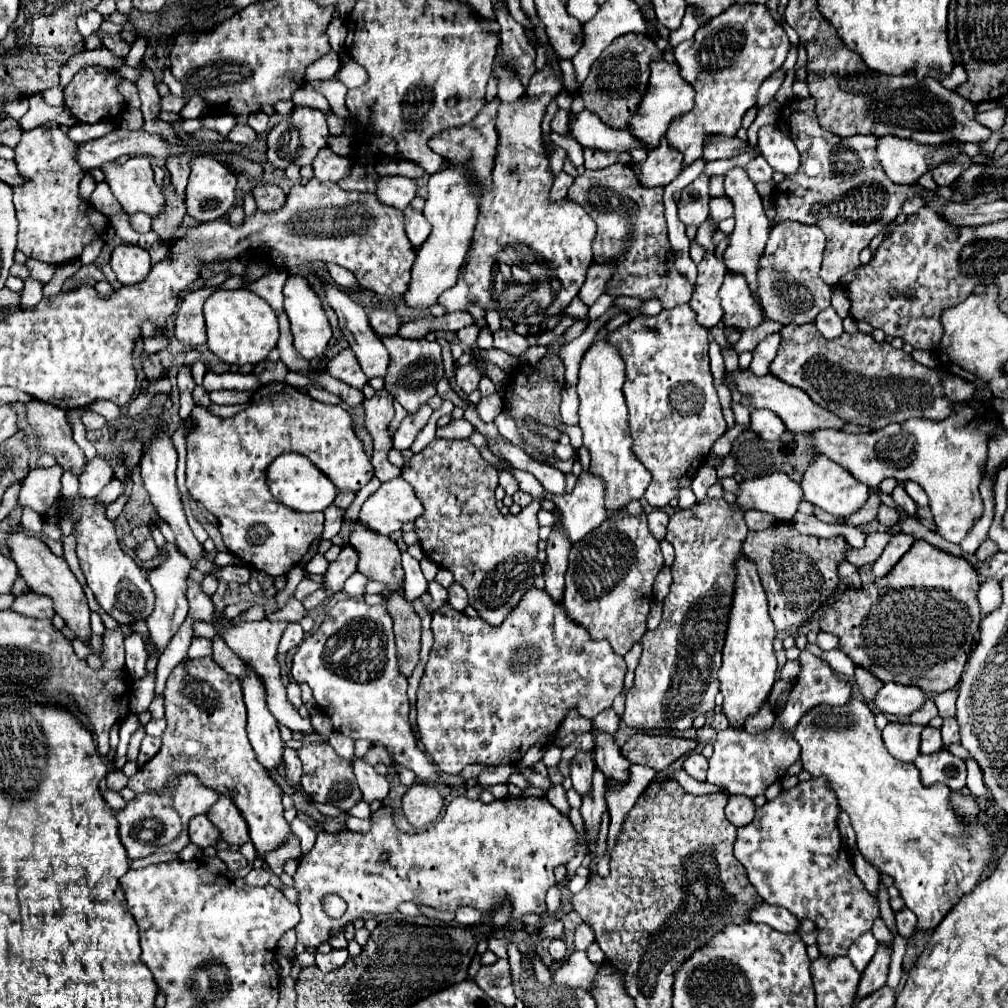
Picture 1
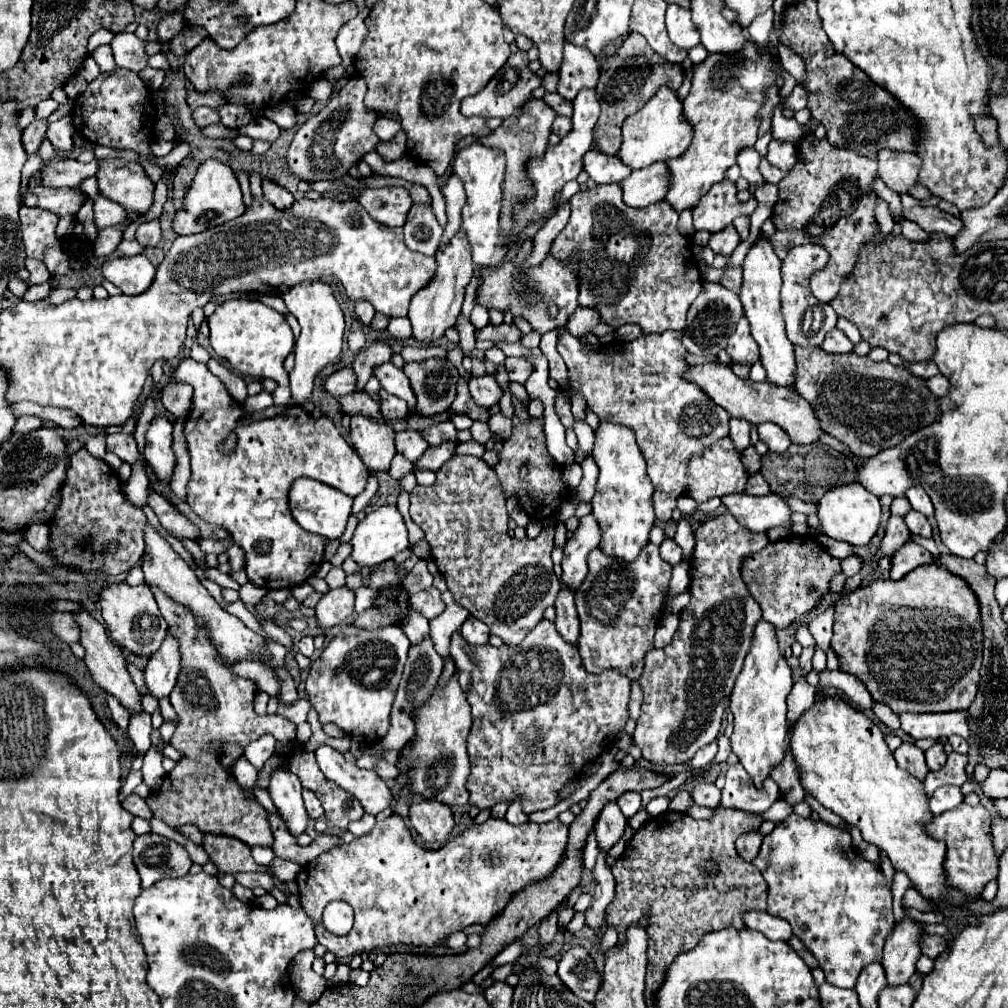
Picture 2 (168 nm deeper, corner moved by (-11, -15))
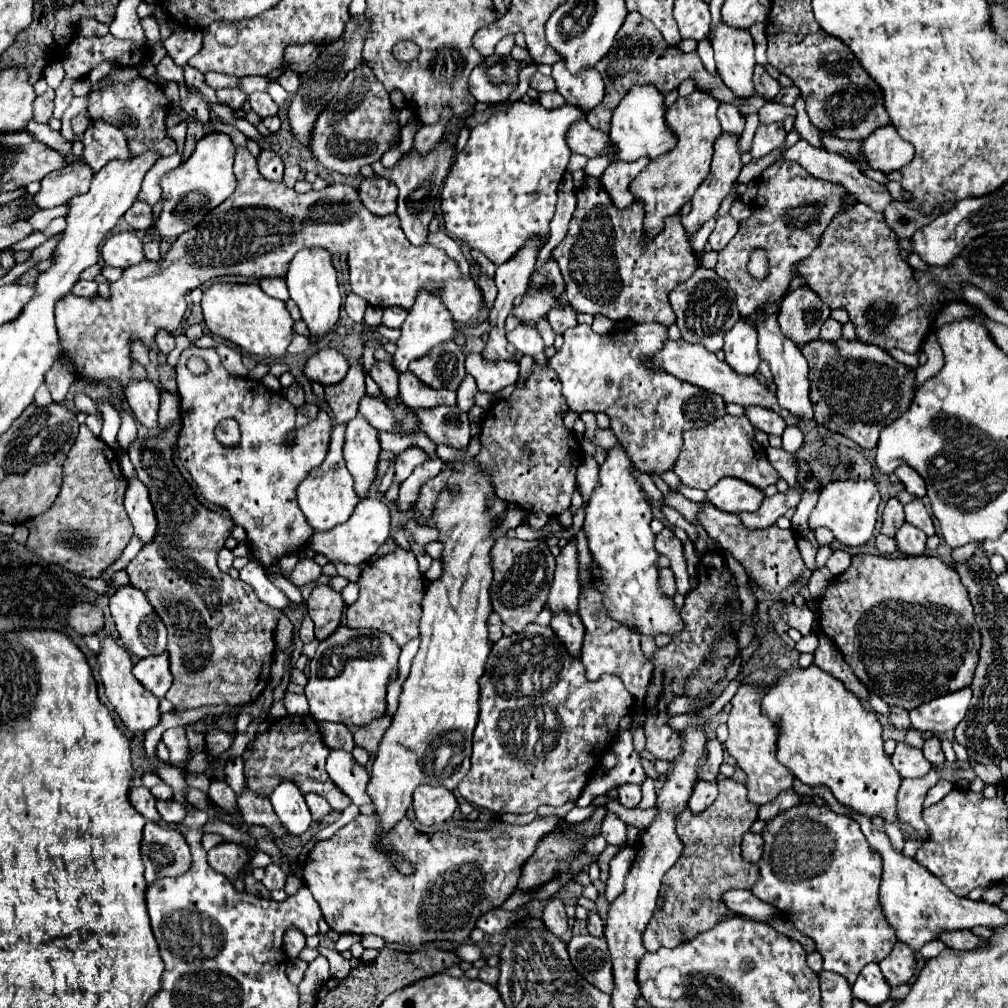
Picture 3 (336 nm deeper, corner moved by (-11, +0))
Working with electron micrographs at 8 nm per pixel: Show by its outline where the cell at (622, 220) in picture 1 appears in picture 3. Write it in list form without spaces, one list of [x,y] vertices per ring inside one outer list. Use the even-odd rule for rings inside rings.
[[[584,176],[582,186],[576,190],[576,210],[570,220],[568,234],[552,250],[552,258],[558,262],[564,282],[566,282],[568,304],[576,312],[602,314],[610,320],[632,318],[634,322],[662,322],[666,326],[676,322],[668,294],[694,274],[694,270],[698,268],[698,258],[688,244],[686,230],[678,214],[668,216],[664,220],[664,228],[646,244],[642,242],[646,236],[644,220],[646,220],[646,208],[640,200],[634,200],[628,208],[618,208],[612,202],[610,194],[602,188],[600,178]]]

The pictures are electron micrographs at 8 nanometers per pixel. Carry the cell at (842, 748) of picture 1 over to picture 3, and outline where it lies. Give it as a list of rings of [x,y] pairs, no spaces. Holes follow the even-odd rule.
[[[814,664],[810,668],[788,670],[762,698],[762,712],[770,718],[780,718],[776,756],[802,784],[810,788],[826,786],[846,808],[868,818],[880,816],[884,822],[896,824],[906,838],[918,840],[918,832],[902,822],[896,812],[894,796],[898,796],[902,778],[884,752],[882,724],[842,680]]]

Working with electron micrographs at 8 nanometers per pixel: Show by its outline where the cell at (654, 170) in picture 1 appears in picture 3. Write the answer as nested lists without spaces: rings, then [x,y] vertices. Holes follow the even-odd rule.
[[[642,156],[634,162],[622,162],[622,160],[612,162],[602,174],[600,182],[606,188],[606,192],[610,192],[610,198],[614,198],[614,204],[618,204],[618,208],[634,200],[634,194],[630,192],[630,182],[638,176],[640,170],[646,168],[648,162],[650,162],[648,156]]]

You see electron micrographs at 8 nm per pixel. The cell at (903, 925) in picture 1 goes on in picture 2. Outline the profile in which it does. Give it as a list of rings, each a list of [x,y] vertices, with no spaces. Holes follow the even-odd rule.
[[[924,935],[920,945],[922,945],[922,953],[928,955],[930,959],[936,959],[942,951],[948,949],[948,941],[940,935]]]

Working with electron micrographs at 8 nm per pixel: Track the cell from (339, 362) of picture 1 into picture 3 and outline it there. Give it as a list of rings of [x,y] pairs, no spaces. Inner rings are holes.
[[[324,348],[308,358],[304,372],[312,382],[320,382],[328,386],[342,382],[348,372],[348,366],[350,366],[348,360],[340,352],[332,348]]]

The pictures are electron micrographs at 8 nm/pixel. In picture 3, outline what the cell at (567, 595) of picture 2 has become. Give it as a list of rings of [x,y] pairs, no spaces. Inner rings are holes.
[[[556,612],[550,626],[558,634],[558,638],[564,642],[568,652],[572,656],[580,656],[580,646],[584,638],[584,624],[576,612]]]

